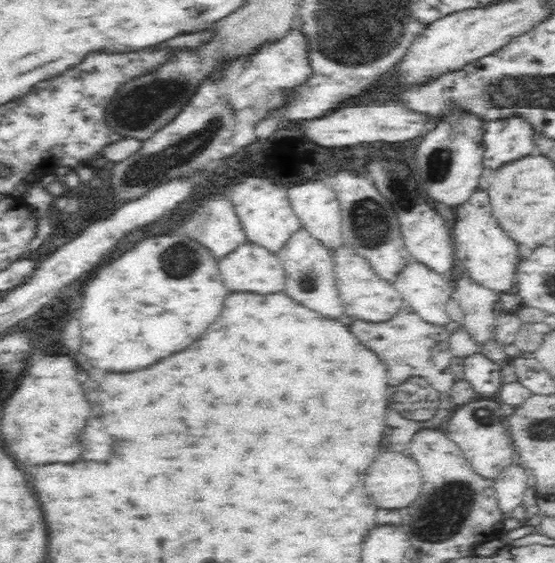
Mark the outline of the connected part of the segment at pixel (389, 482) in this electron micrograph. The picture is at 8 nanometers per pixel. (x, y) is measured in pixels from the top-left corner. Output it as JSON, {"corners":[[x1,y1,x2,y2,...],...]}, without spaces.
{"corners":[[388,450,374,460,366,474,366,492,378,508,408,508,420,496,423,482,419,466,408,453]]}

